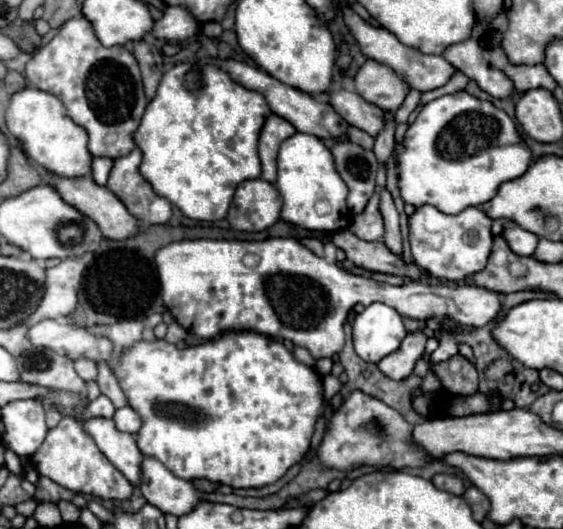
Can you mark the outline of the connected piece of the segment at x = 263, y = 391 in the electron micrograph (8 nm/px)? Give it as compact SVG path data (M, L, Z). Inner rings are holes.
M41 320L27 330L27 338L37 348L49 348L71 360L87 356L93 362L107 362L117 376L131 408L143 418L137 446L143 454L157 458L177 478L207 478L233 488L261 488L275 484L293 464L299 464L311 446L315 422L323 412L323 390L317 372L293 358L277 340L257 332L225 332L205 344L179 350L165 340L137 342L117 360L111 358L107 336L93 338L85 328L61 320Z

